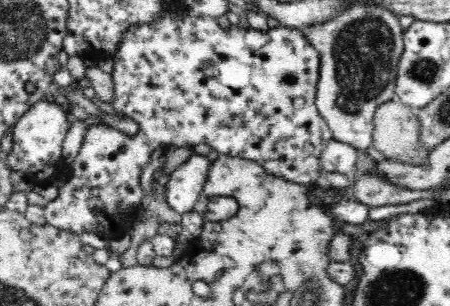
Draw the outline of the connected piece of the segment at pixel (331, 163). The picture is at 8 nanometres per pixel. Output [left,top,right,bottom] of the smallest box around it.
[319,139,359,181]

